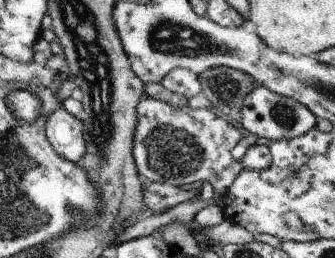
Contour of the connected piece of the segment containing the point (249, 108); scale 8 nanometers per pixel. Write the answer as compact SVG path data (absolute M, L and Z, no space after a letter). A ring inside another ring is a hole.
M257 86L246 94L240 113L236 116L241 131L266 140L278 141L296 138L315 129L317 119L294 98L279 96L268 88Z

